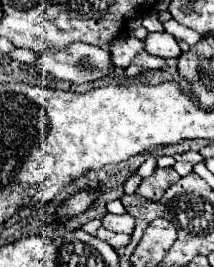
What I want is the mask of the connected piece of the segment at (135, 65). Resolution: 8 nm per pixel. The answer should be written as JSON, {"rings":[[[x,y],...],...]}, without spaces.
{"rings":[[[143,51],[143,55],[137,55],[137,57],[133,59],[133,63],[125,69],[125,75],[127,75],[127,77],[137,77],[137,75],[141,75],[141,73],[145,73],[145,71],[159,69],[159,67],[163,67],[163,65],[165,65],[163,59],[153,57],[153,55],[147,55],[147,53]]]}

